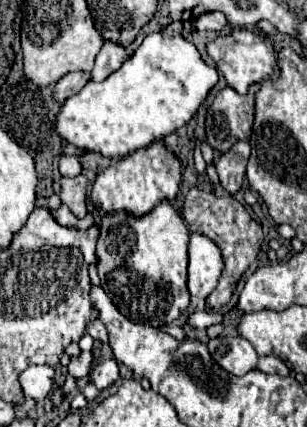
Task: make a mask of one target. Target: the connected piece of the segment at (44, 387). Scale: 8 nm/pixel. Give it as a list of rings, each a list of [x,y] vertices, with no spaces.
[[[32,365],[20,375],[24,395],[36,401],[42,401],[54,389],[54,367],[50,365]]]

